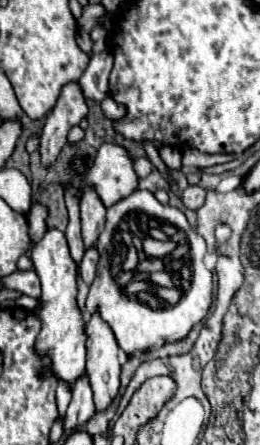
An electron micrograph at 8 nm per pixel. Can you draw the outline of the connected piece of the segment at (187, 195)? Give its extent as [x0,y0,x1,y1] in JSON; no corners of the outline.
[181,186,205,210]

